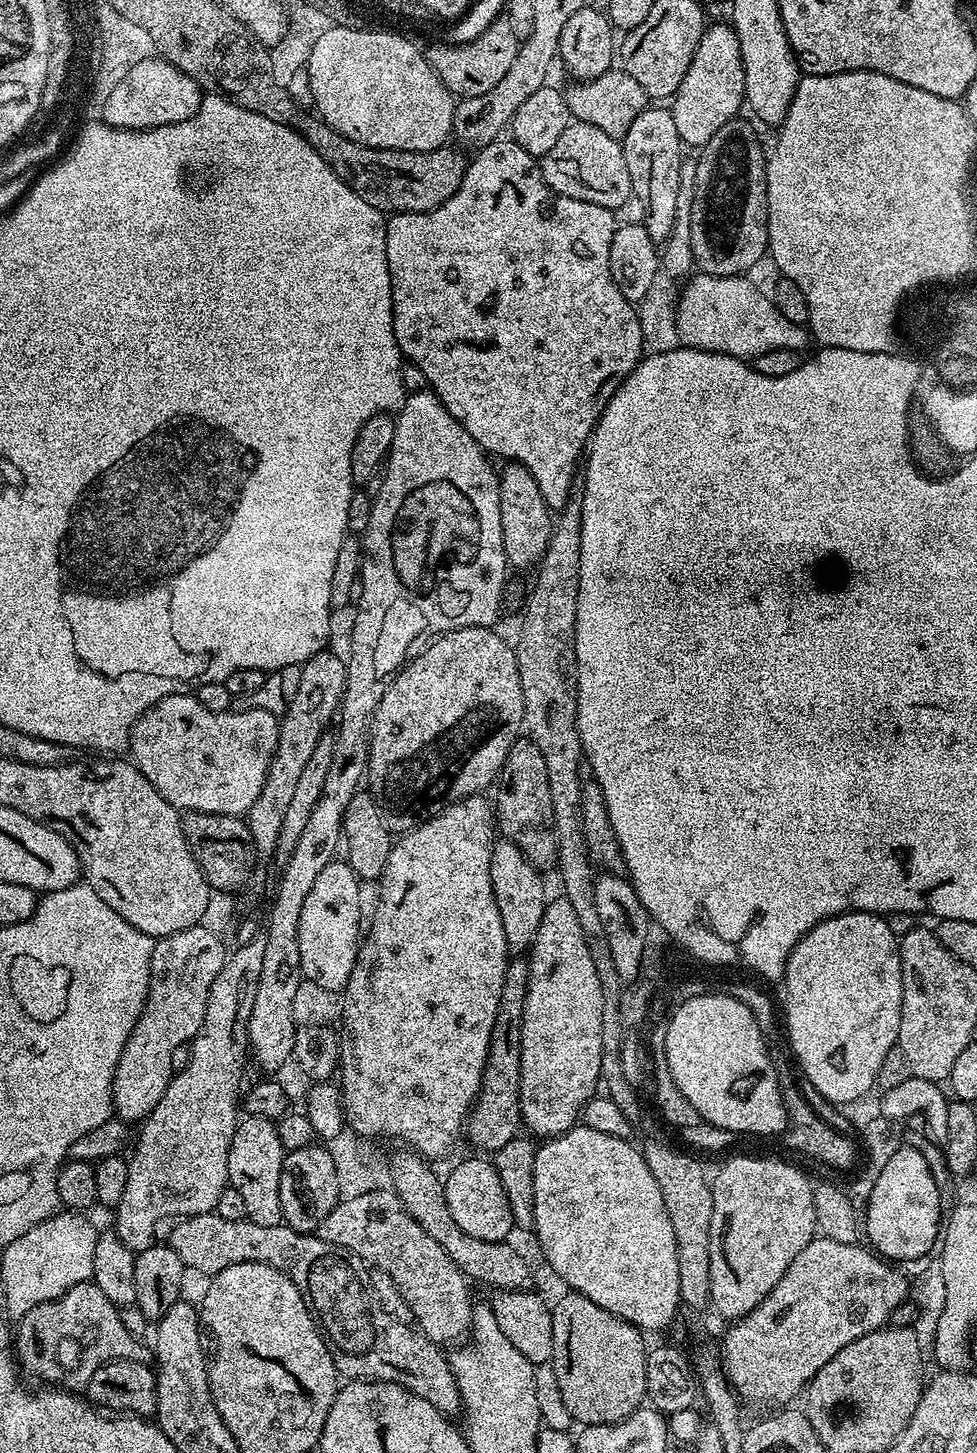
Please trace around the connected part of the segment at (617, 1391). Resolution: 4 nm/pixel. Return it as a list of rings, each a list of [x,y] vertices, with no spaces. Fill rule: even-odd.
[[[571,1290],[565,1293],[557,1304],[551,1305],[554,1350],[550,1363],[554,1368],[555,1377],[558,1378],[562,1399],[577,1425],[617,1424],[641,1407],[648,1394],[646,1390],[648,1348],[646,1343],[644,1344],[645,1333],[630,1322],[610,1314],[610,1310],[602,1310],[598,1302],[590,1302],[590,1298],[586,1298],[582,1293]]]

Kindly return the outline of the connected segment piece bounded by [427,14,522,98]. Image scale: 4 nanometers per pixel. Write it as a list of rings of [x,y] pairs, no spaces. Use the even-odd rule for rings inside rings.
[[[501,14],[488,29],[482,31],[473,41],[465,44],[432,42],[429,46],[428,65],[438,74],[438,78],[457,98],[486,94],[498,86],[500,79],[510,70],[522,41],[514,34],[507,14]]]

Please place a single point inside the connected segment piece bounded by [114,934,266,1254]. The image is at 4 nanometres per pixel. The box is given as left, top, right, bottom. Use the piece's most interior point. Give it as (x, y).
(179, 1168)

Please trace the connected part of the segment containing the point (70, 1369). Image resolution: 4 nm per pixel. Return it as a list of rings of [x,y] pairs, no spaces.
[[[91,1282],[74,1286],[66,1294],[34,1306],[34,1310],[19,1317],[17,1324],[20,1325],[14,1328],[14,1355],[19,1367],[64,1390],[87,1389],[90,1378],[94,1378],[103,1364],[136,1360],[151,1365],[154,1360],[153,1349],[122,1326],[120,1309]]]

